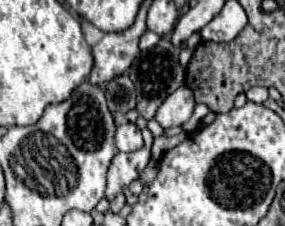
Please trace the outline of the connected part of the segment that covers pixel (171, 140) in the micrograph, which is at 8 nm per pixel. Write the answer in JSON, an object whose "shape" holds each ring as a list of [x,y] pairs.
{"shape":[[[180,133],[172,137],[158,137],[154,139],[151,148],[151,158],[155,160],[160,160],[161,157],[170,149],[174,148],[180,144],[180,142],[186,139],[186,133]]]}

